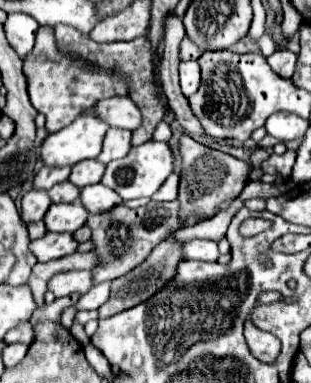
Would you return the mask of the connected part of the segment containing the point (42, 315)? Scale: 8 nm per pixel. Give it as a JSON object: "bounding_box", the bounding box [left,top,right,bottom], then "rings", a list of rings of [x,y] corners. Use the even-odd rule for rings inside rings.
{"bounding_box":[30,295,80,327],"rings":[[[70,295],[70,297],[66,297],[66,299],[56,299],[56,301],[50,303],[50,305],[38,307],[38,309],[32,313],[32,319],[30,319],[32,327],[36,325],[36,321],[54,321],[54,323],[60,323],[62,309],[74,305],[74,301],[76,301],[78,297],[80,297],[80,295]]]}

